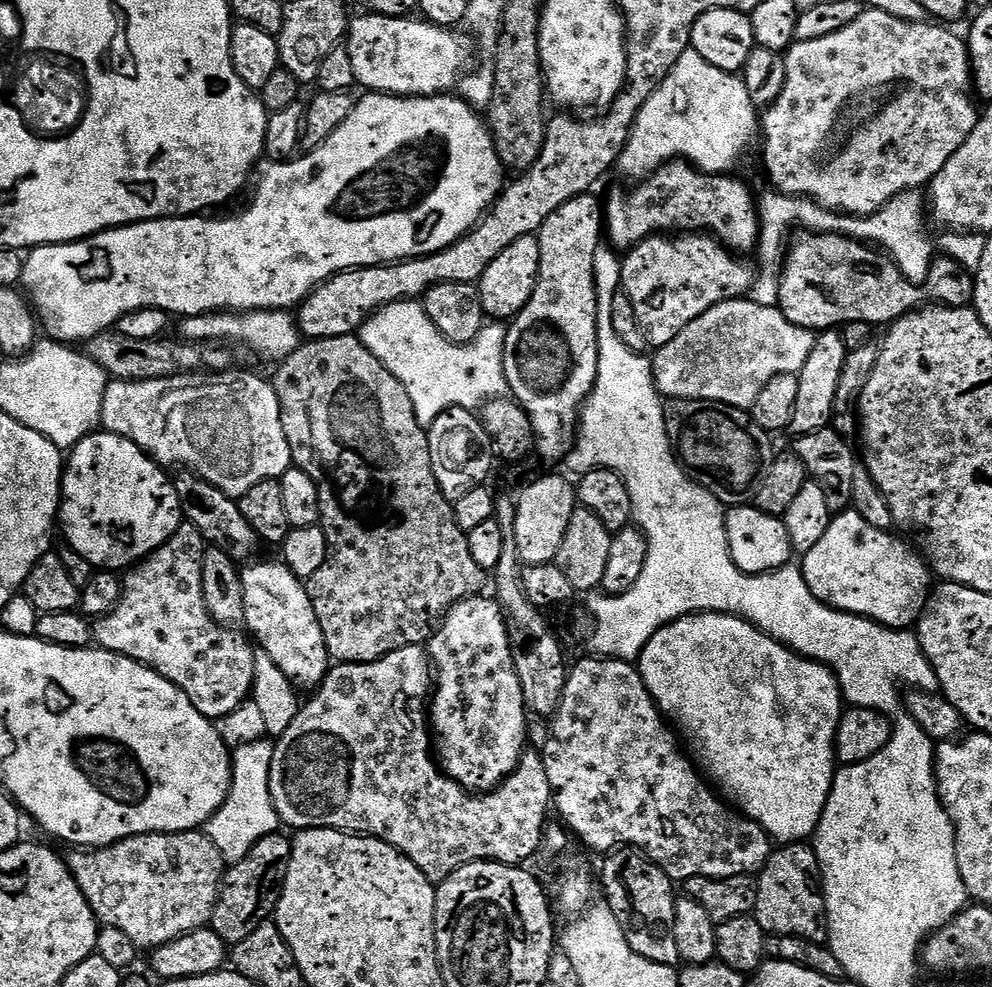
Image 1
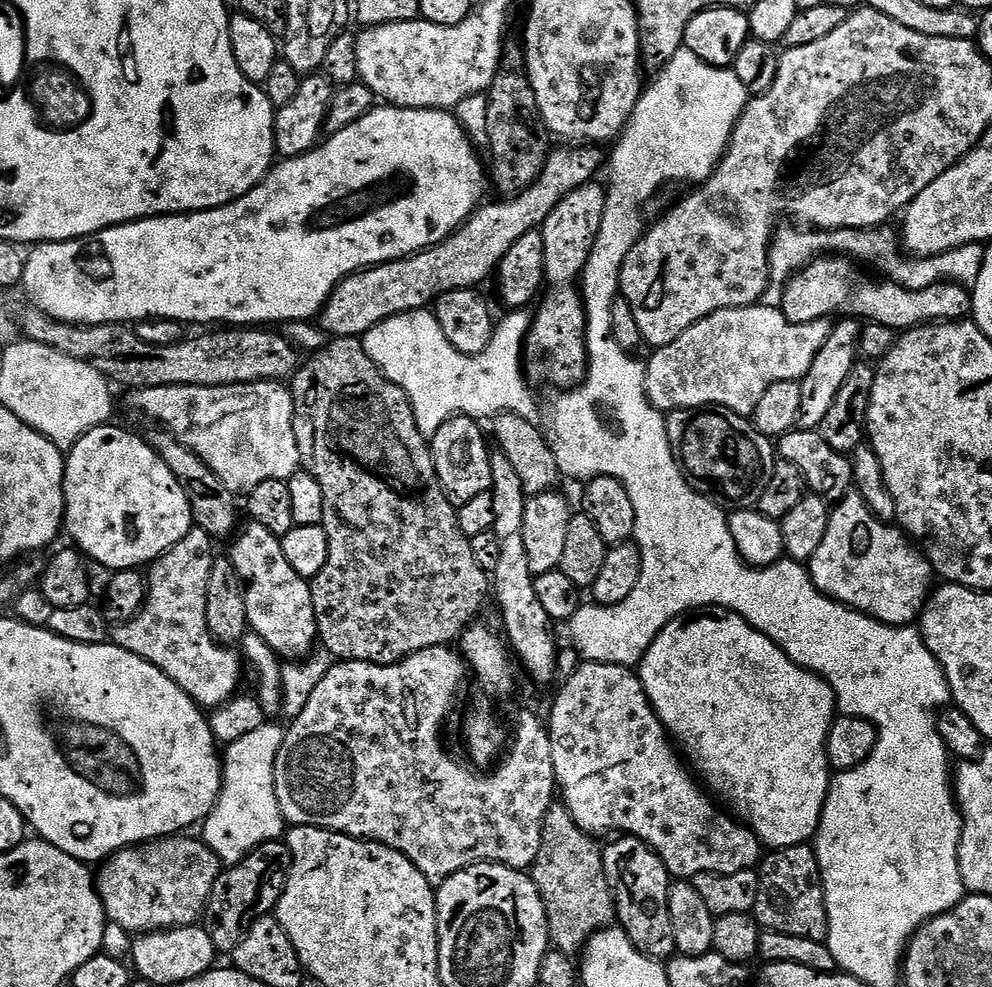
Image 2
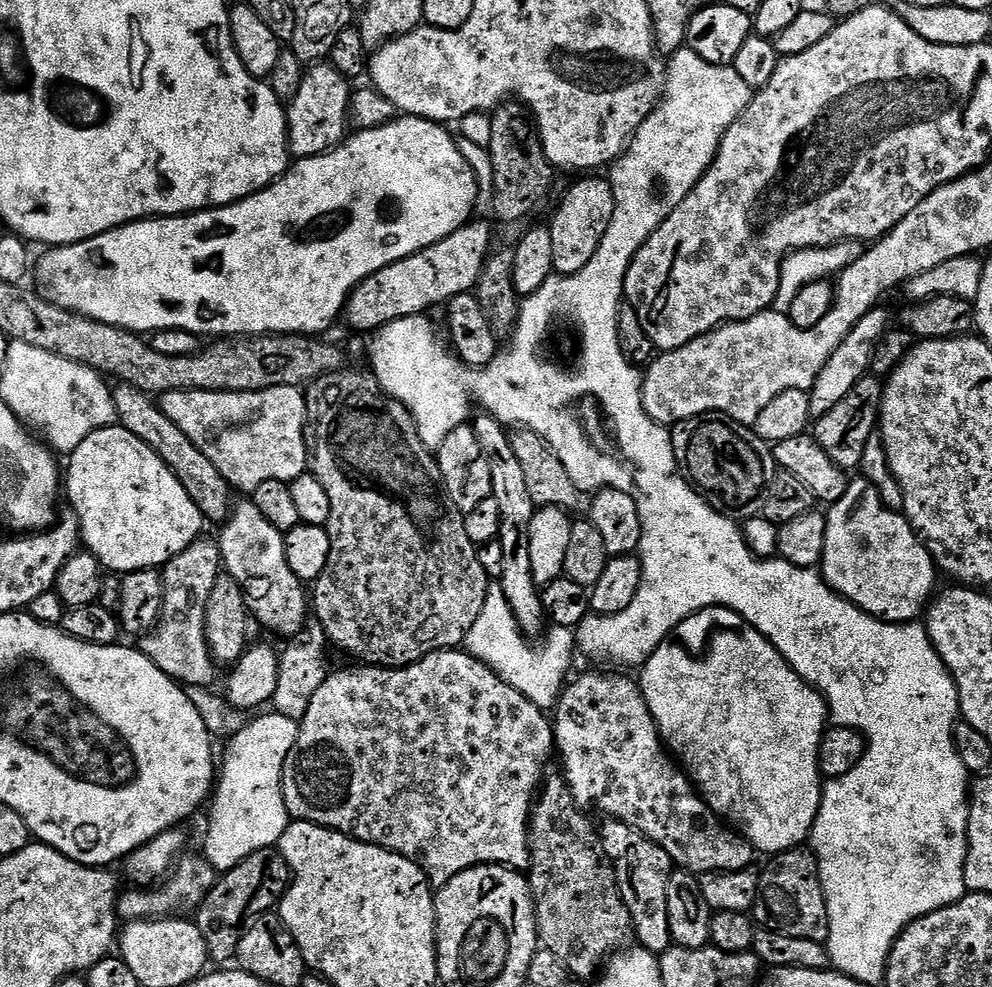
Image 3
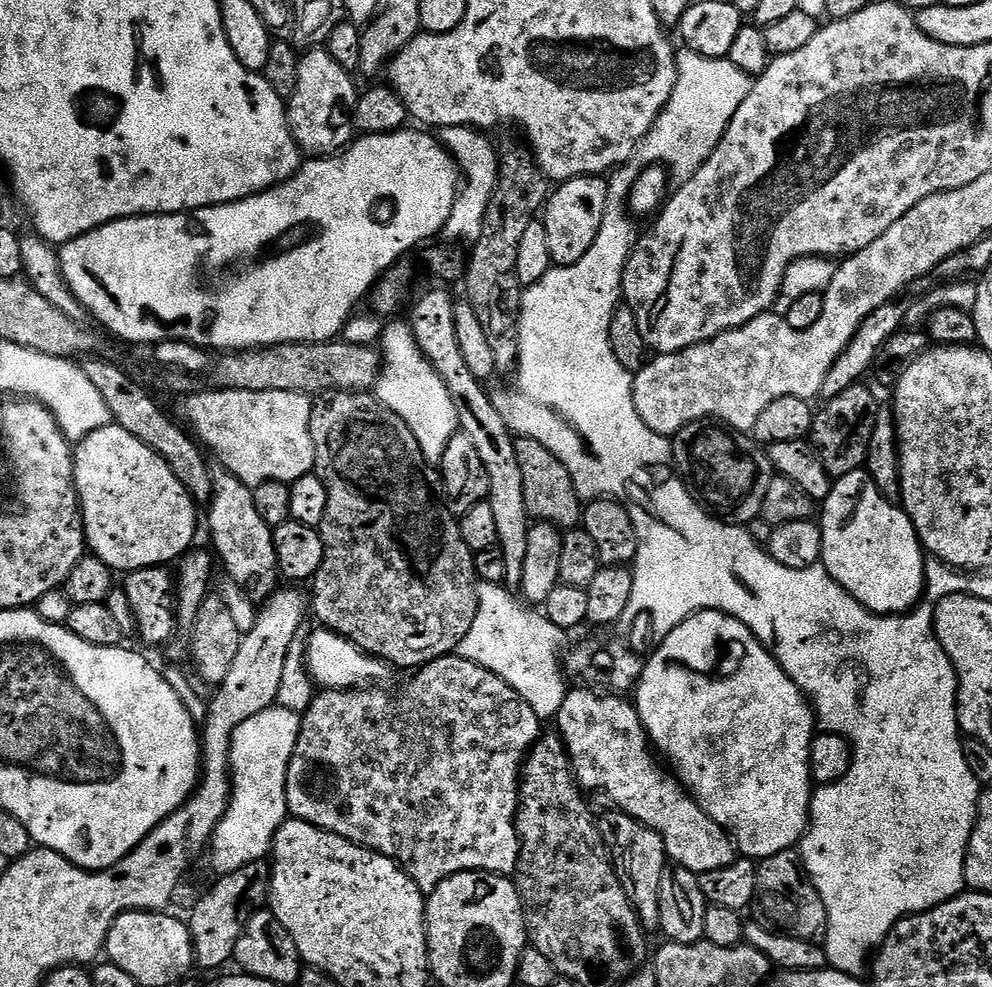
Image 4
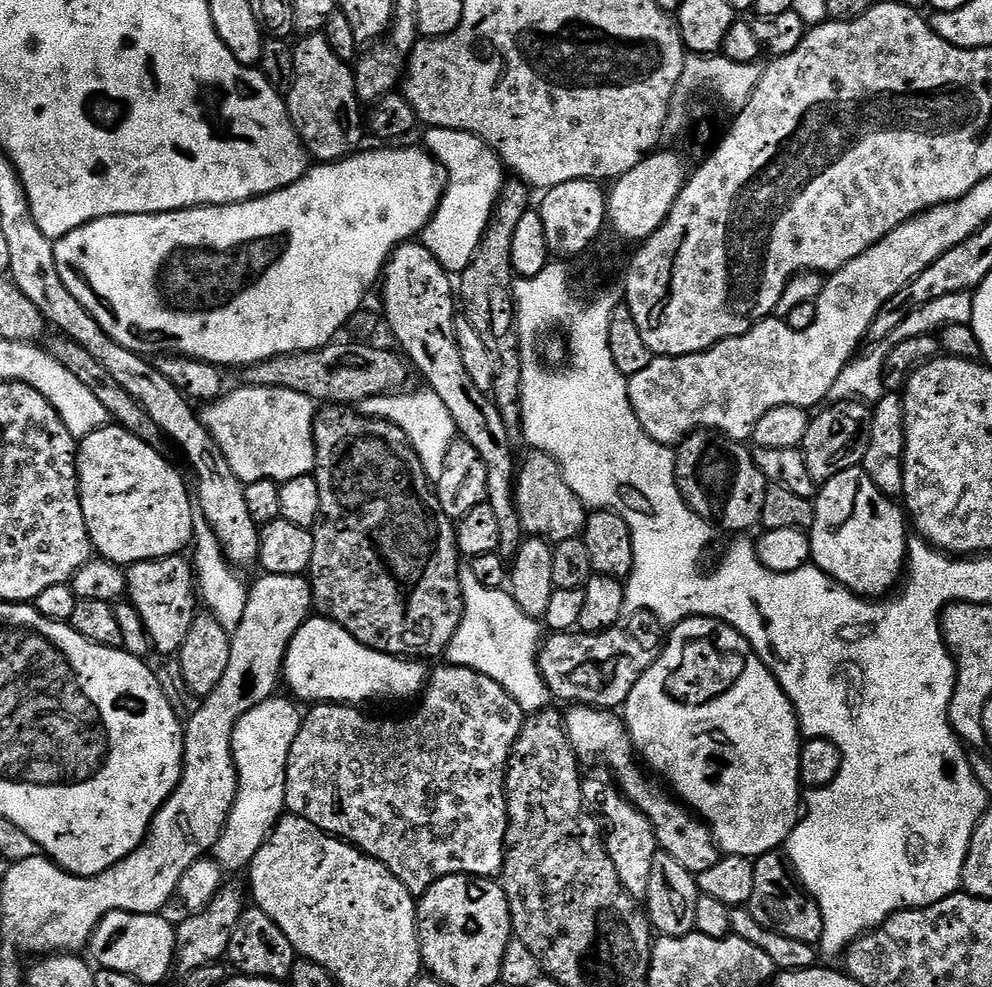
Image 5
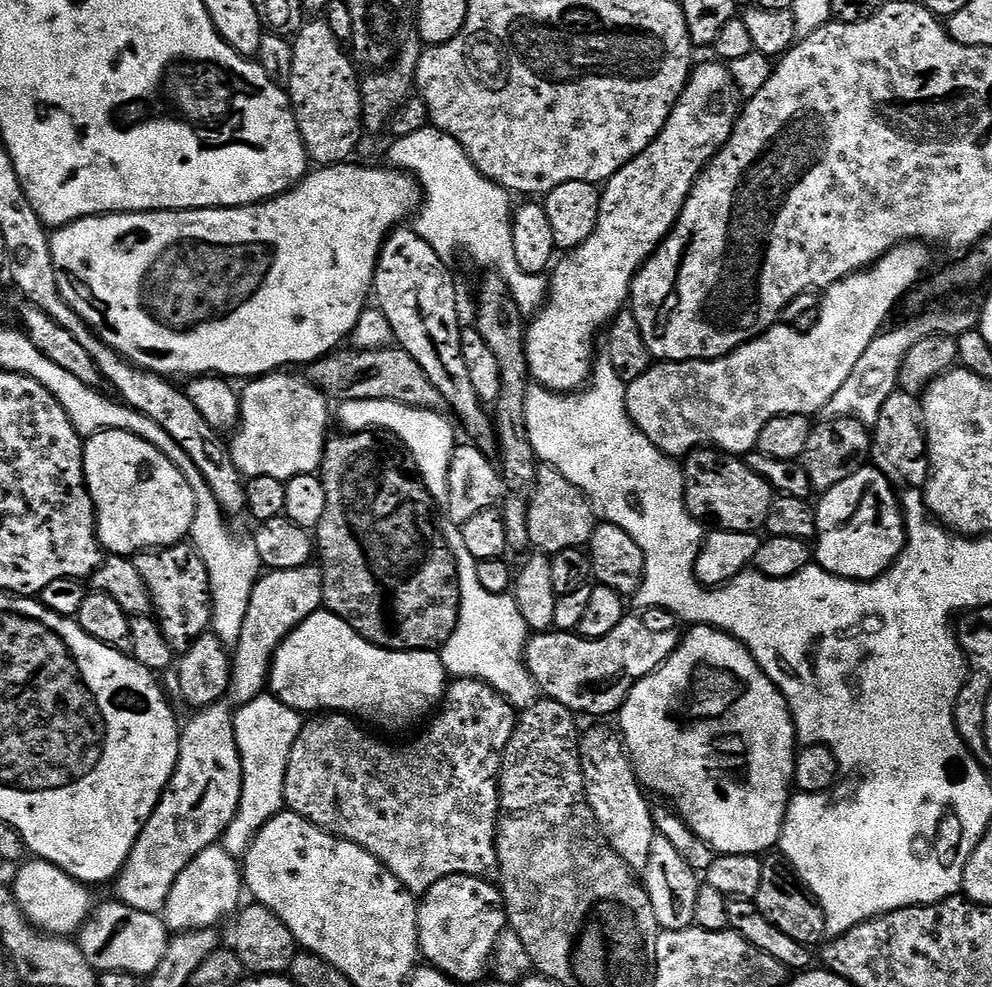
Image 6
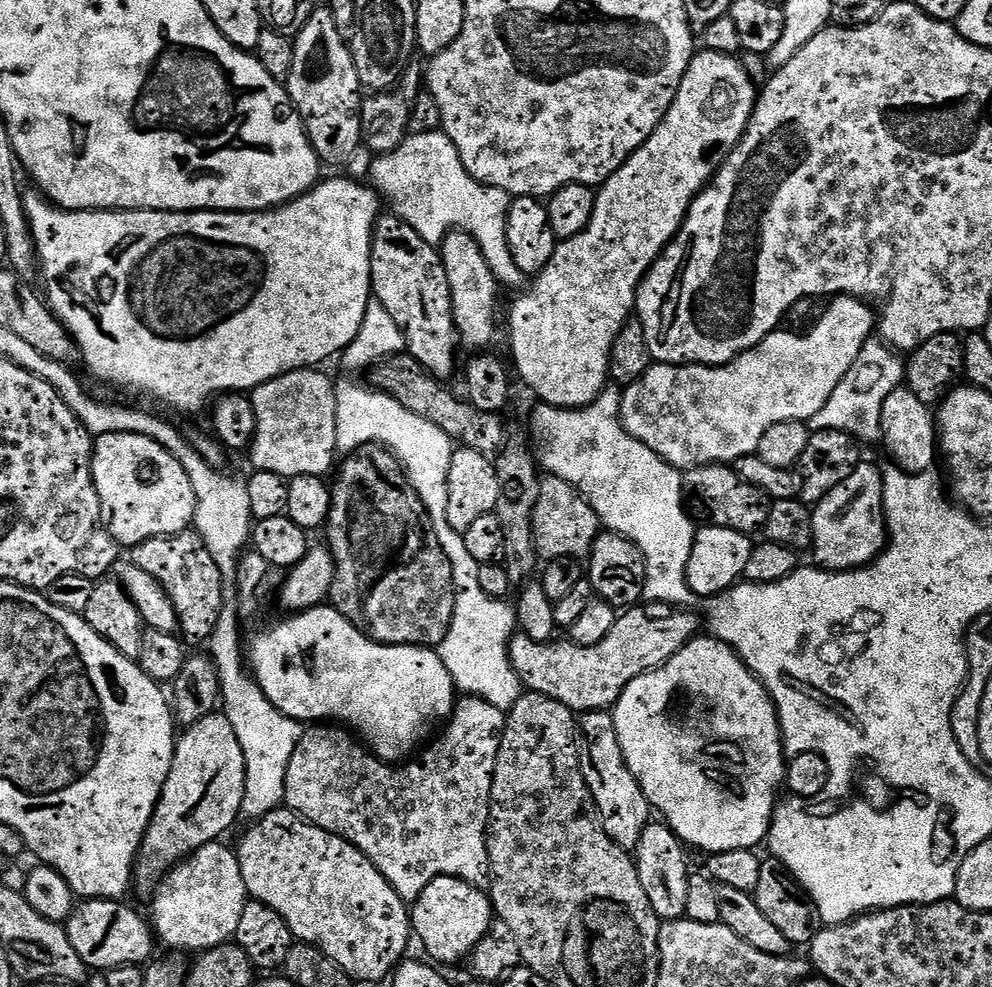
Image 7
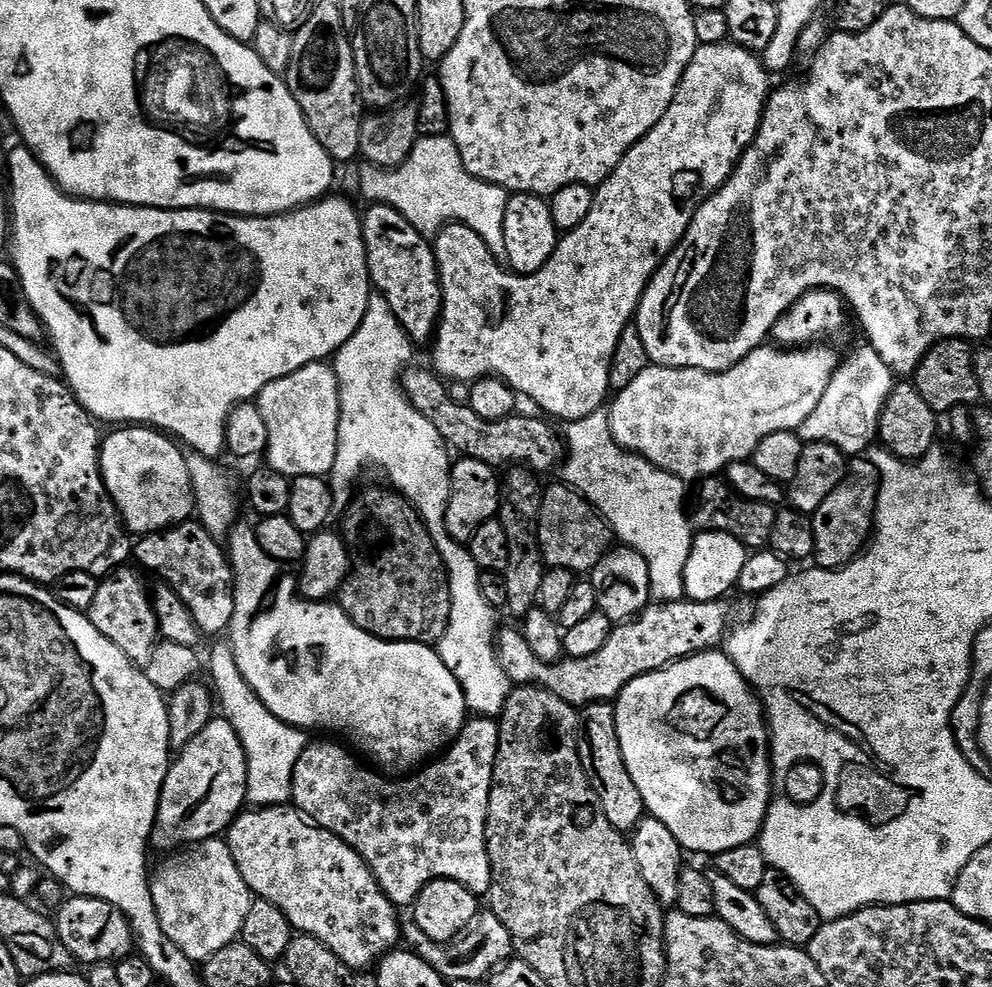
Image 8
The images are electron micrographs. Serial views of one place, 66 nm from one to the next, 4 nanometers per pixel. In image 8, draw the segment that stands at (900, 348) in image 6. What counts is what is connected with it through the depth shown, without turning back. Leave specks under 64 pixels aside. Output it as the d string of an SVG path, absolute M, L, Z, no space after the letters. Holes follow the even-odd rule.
M869 344L862 345L856 354L848 357L837 367L818 406L798 430L800 438L807 443L826 441L851 450L879 435L880 416L889 394L896 385L896 375L886 366L880 355Z

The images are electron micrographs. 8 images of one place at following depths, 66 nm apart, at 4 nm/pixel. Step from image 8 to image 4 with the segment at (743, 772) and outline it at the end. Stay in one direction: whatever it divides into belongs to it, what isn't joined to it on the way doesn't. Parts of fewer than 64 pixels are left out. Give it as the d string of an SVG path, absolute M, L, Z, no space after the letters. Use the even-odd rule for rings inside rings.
M694 612L678 627L670 630L670 634L663 637L659 643L653 650L652 657L643 665L640 679L634 688L634 703L653 749L661 757L665 756L663 759L674 769L676 779L684 785L688 795L698 802L701 810L710 818L714 818L714 822L718 822L718 826L722 826L732 837L732 843L736 845L741 857L759 862L779 852L795 849L808 830L814 791L814 781L808 763L812 737L818 725L807 696L788 677L786 670L782 670L777 660L764 649L762 642L758 642L755 634L741 620L728 616L725 612Z

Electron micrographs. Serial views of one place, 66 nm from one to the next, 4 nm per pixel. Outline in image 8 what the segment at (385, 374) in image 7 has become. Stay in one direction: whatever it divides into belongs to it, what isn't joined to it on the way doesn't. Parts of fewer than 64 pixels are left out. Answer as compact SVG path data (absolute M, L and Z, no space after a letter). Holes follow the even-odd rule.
M408 366L402 373L402 389L409 403L419 414L424 414L437 427L438 434L445 445L453 453L469 460L486 462L494 469L505 466L523 466L537 474L545 474L552 467L559 465L566 456L566 444L560 436L547 424L547 419L536 416L520 416L513 414L504 420L487 420L478 418L467 403L455 400L448 393L449 385L437 376L431 367L414 368Z

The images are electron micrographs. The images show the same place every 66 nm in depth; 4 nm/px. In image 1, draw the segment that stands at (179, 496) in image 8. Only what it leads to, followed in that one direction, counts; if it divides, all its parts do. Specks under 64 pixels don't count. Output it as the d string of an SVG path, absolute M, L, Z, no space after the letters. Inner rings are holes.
M96 430L85 440L80 440L67 457L64 481L60 484L58 524L61 529L64 527L67 547L90 561L96 570L127 569L151 552L157 552L182 523L182 505L176 485L164 472L167 471L134 442L113 432Z

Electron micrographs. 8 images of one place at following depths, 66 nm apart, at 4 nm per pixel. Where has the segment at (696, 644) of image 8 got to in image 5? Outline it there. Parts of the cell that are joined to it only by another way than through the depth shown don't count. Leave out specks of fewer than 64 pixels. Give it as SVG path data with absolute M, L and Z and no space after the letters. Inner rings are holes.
M617 626L609 632L582 632L573 630L570 632L558 632L543 641L538 657L540 661L540 673L544 675L544 681L548 683L548 689L552 691L557 701L569 700L569 705L584 704L587 708L602 708L605 710L619 709L628 700L630 690L642 678L645 670L653 664L653 653L648 653L634 637L628 632L623 632L623 627Z

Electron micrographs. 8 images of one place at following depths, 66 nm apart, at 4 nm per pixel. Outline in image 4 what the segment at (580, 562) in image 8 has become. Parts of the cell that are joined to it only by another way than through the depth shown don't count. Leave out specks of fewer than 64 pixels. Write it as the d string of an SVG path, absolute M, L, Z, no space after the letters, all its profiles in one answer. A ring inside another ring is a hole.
M529 436L516 440L518 467L522 470L522 486L526 494L526 510L533 521L555 524L561 530L571 530L582 520L582 497L576 493L574 482L562 462Z

